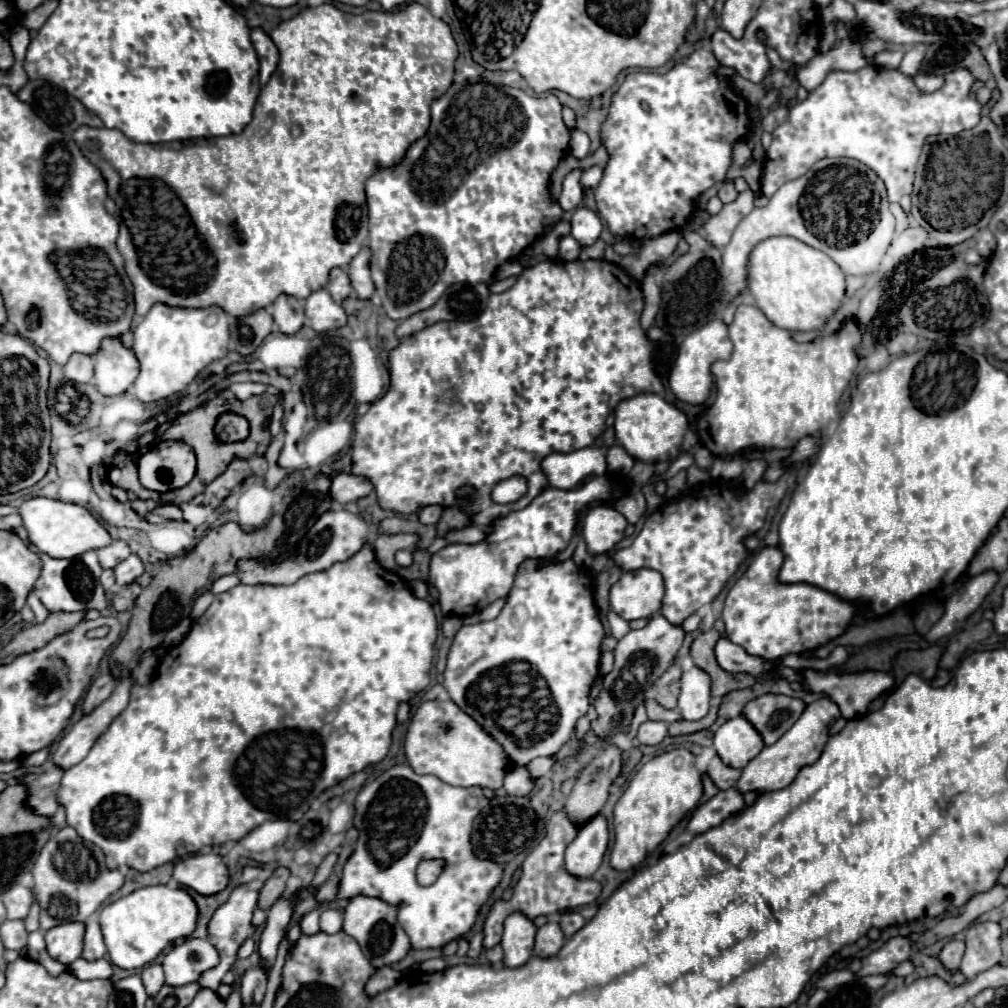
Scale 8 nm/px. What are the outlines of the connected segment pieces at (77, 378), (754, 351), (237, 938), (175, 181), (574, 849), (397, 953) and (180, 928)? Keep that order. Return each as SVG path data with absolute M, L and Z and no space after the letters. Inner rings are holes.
M72 354L64 364L64 374L72 382L92 382L94 378L94 358L88 354Z
M740 304L730 324L730 340L734 344L732 356L728 360L718 360L710 366L716 384L716 400L702 414L696 426L700 442L714 456L734 456L744 448L792 448L794 442L798 442L800 438L824 430L830 420L838 418L838 402L858 364L856 346L862 340L858 322L854 324L854 320L846 320L842 322L838 332L824 336L816 342L798 344L792 340L790 330L774 326L756 306Z
M238 886L232 890L230 898L214 912L212 920L208 922L208 936L214 938L214 946L218 950L218 956L220 956L220 962L218 966L206 970L200 974L200 980L198 984L202 988L210 988L210 990L218 990L220 982L222 982L222 976L232 968L232 964L236 962L236 952L240 948L240 944L254 932L254 926L250 924L250 918L252 918L252 912L256 908L256 900L258 900L258 892L252 892L252 890L246 890L244 886Z
M410 2L408 6L404 6L404 8L398 10L398 12L366 12L366 14L360 14L360 16L346 14L346 12L338 10L338 8L332 6L332 4L320 4L320 6L316 6L316 8L302 10L300 14L296 14L296 16L290 18L290 20L280 22L280 24L270 32L270 38L274 40L274 44L276 44L278 50L280 50L280 62L278 62L278 68L274 70L274 74L270 76L268 84L260 90L258 100L256 100L254 106L254 118L252 118L252 122L242 130L242 134L220 136L220 138L210 138L210 140L196 140L194 144L188 144L188 146L182 146L182 148L174 150L174 148L162 148L162 146L154 146L154 144L138 144L138 142L132 142L132 140L128 140L120 130L80 126L80 128L74 132L74 140L76 140L76 144L80 146L80 150L82 150L82 154L84 154L86 158L90 158L92 162L96 162L100 168L102 168L102 164L104 164L104 160L106 160L106 162L112 164L112 168L120 174L120 184L118 184L118 188L116 188L114 182L108 182L108 184L110 184L110 188L112 188L112 190L110 190L112 200L116 202L116 206L120 206L120 208L116 208L116 214L114 214L116 220L120 222L118 250L120 250L120 254L124 256L124 260L126 260L126 272L128 272L128 276L130 276L130 280L132 280L132 284L134 284L136 314L140 314L140 316L144 316L144 314L150 310L150 306L152 306L154 302L166 302L166 304L170 304L170 306L186 306L186 308L206 308L206 306L216 304L216 306L222 306L228 314L232 314L232 316L238 318L238 316L242 316L242 314L250 314L250 312L254 312L254 310L258 310L258 308L268 306L270 302L274 302L274 298L276 298L278 294L290 294L290 296L296 296L296 298L308 298L310 292L324 288L324 286L326 286L326 278L328 278L330 268L334 268L334 266L348 266L350 260L354 258L354 254L358 254L358 250L362 248L362 244L364 244L364 240L366 240L366 236L368 236L368 222L366 222L366 218L368 218L368 206L366 206L364 182L366 182L376 170L386 168L386 166L396 166L396 164L404 158L404 154L406 154L406 150L410 148L410 144L416 142L418 138L422 138L422 134L426 134L426 130L428 130L428 126L430 126L430 102L432 102L434 98L440 98L440 96L450 88L452 78L454 78L454 60L456 60L456 56L458 56L458 46L456 46L456 42L454 42L454 38L452 38L452 34L450 34L448 24L442 22L440 18L432 16L430 10L424 8L424 6L418 4L418 2ZM134 256L136 256L136 264L138 264L138 266L140 266L140 262L142 262L142 268L140 268L140 270L142 270L142 274L144 274L148 280L134 280Z
M598 814L580 828L576 840L566 848L566 870L578 878L590 878L602 864L608 842L608 822Z
M354 896L354 898L350 898L348 906L344 908L342 930L358 940L362 952L366 954L366 958L370 958L374 968L394 964L394 962L402 960L410 950L410 940L408 940L406 932L402 930L402 926L398 924L396 914L398 914L396 906L392 906L380 898L370 898L370 896Z
M164 884L134 890L132 894L106 904L100 912L100 926L110 962L126 970L152 964L170 942L190 936L196 930L196 922L198 906L192 896L182 888L168 888Z

